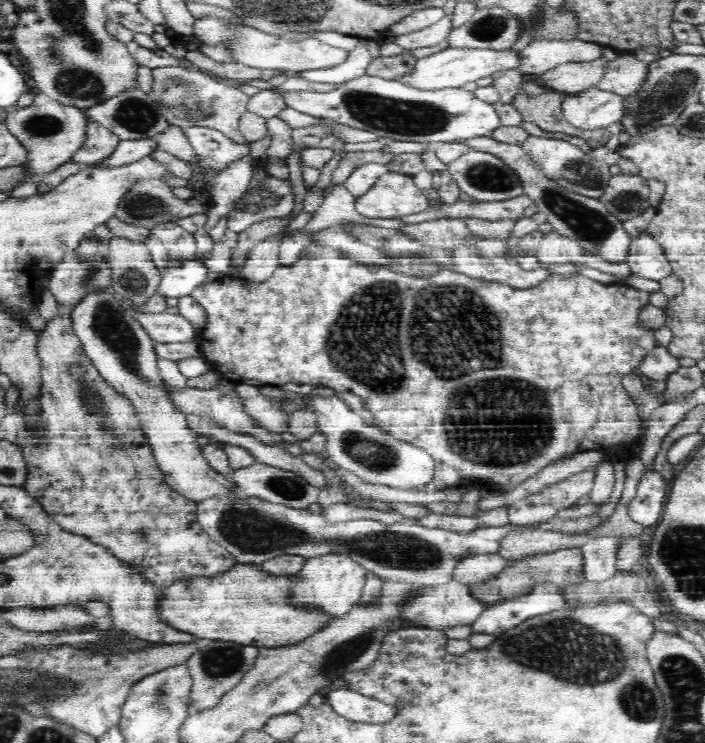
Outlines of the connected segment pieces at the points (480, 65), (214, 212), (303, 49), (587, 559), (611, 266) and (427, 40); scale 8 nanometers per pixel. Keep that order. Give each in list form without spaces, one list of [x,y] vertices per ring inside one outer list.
[[[443,49],[424,58],[417,58],[410,70],[395,76],[395,81],[402,86],[416,90],[440,90],[442,88],[462,88],[470,82],[491,76],[494,72],[517,68],[518,54],[507,50],[448,50]]]
[[[249,157],[247,160],[230,166],[226,172],[212,182],[212,185],[208,186],[209,192],[215,199],[215,206],[208,210],[206,224],[194,233],[198,250],[204,251],[204,254],[207,253],[213,241],[210,232],[218,226],[222,215],[234,208],[242,194],[248,190],[253,177],[252,163],[250,163]]]
[[[202,18],[202,20],[195,20],[194,35],[200,40],[202,44],[212,44],[218,41],[230,41],[230,47],[234,51],[236,62],[243,63],[246,66],[261,68],[261,69],[275,69],[286,68],[294,72],[304,72],[314,69],[322,68],[336,68],[340,64],[344,64],[350,58],[350,50],[328,44],[320,40],[304,40],[300,44],[291,44],[280,36],[268,36],[263,32],[258,32],[253,28],[244,26],[244,30],[239,30],[235,26],[223,24],[219,20],[213,18]]]
[[[598,538],[580,547],[584,580],[602,582],[618,571],[616,568],[618,540],[620,538]]]
[[[556,231],[544,235],[540,246],[535,250],[535,255],[538,258],[538,268],[541,269],[555,264],[574,263],[598,269],[618,278],[632,274],[627,262],[609,262],[606,258],[584,249],[578,241]]]
[[[445,16],[435,23],[429,24],[426,28],[395,37],[395,42],[404,51],[420,50],[420,48],[428,48],[428,46],[434,47],[436,44],[444,42],[451,28],[451,16]]]

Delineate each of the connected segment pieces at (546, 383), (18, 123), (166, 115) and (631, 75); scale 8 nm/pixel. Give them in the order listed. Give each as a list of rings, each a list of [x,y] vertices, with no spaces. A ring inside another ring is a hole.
[[[338,258],[338,260],[322,260],[322,262],[318,262],[318,260],[310,260],[310,262],[304,262],[304,260],[296,260],[296,263],[295,263],[295,264],[294,264],[294,265],[291,265],[291,266],[290,266],[290,267],[281,267],[281,266],[280,266],[280,267],[279,267],[279,268],[278,268],[278,269],[277,269],[277,270],[276,270],[276,271],[275,271],[275,272],[274,272],[274,274],[272,274],[272,276],[270,276],[270,278],[268,278],[268,280],[264,280],[264,282],[256,282],[256,281],[252,281],[252,280],[248,280],[248,279],[244,279],[244,278],[243,278],[243,277],[241,277],[241,276],[240,276],[240,277],[232,277],[232,276],[225,276],[225,277],[223,277],[223,276],[221,276],[221,277],[220,277],[220,278],[219,278],[219,279],[218,279],[218,280],[212,280],[212,281],[210,281],[210,282],[208,282],[208,283],[206,283],[206,284],[203,284],[203,285],[202,285],[202,286],[199,286],[199,287],[196,287],[196,288],[195,288],[195,289],[194,289],[194,290],[193,290],[193,291],[192,291],[192,292],[191,292],[191,294],[190,294],[190,295],[192,295],[192,297],[194,297],[194,298],[195,298],[195,299],[198,299],[198,301],[200,301],[200,303],[202,303],[202,305],[204,305],[204,308],[205,308],[205,309],[206,309],[206,312],[207,312],[207,313],[208,313],[208,326],[206,326],[206,328],[202,328],[202,331],[201,331],[201,332],[199,332],[199,333],[198,333],[198,334],[197,334],[197,335],[196,335],[196,336],[195,336],[195,338],[196,338],[196,341],[198,341],[198,343],[200,343],[200,347],[202,347],[202,356],[203,356],[203,357],[204,357],[204,358],[205,358],[205,359],[206,359],[206,360],[208,360],[208,364],[210,364],[210,368],[211,368],[211,370],[213,370],[213,371],[215,371],[215,372],[216,372],[216,373],[219,373],[219,374],[220,374],[220,375],[221,375],[221,376],[222,376],[222,378],[223,378],[223,379],[224,379],[224,380],[228,380],[228,381],[233,381],[233,382],[234,382],[234,383],[235,383],[235,384],[239,384],[239,383],[246,383],[246,384],[251,384],[251,385],[254,385],[254,386],[266,386],[266,385],[270,385],[270,386],[278,386],[278,387],[282,387],[282,386],[286,386],[286,384],[310,384],[310,386],[314,386],[314,387],[315,387],[315,386],[326,386],[326,387],[330,387],[330,388],[331,388],[331,389],[334,389],[334,390],[337,390],[337,391],[338,391],[338,392],[352,392],[352,394],[357,394],[357,395],[359,395],[359,396],[361,396],[361,398],[362,398],[362,400],[363,400],[363,403],[364,403],[364,407],[366,407],[366,408],[367,408],[367,409],[369,409],[369,410],[370,410],[370,414],[372,414],[372,422],[370,422],[370,426],[371,426],[371,427],[373,427],[373,428],[376,428],[376,429],[378,429],[378,430],[379,430],[379,431],[381,431],[381,432],[382,432],[382,433],[384,433],[384,432],[385,432],[385,433],[386,433],[386,434],[389,434],[389,435],[390,435],[390,436],[391,436],[391,437],[394,437],[394,438],[395,438],[395,439],[396,439],[396,440],[399,440],[399,441],[402,441],[402,442],[407,442],[407,443],[408,443],[408,444],[411,444],[411,445],[412,445],[412,446],[416,446],[416,447],[418,447],[418,448],[424,448],[424,450],[428,450],[428,452],[427,452],[427,453],[428,453],[428,454],[430,454],[430,456],[431,456],[431,457],[432,457],[432,458],[433,458],[433,462],[434,462],[434,463],[435,463],[435,466],[434,466],[434,468],[433,468],[433,473],[432,473],[432,476],[431,476],[431,479],[430,479],[430,480],[429,480],[429,481],[428,481],[428,482],[427,482],[427,484],[423,484],[423,485],[418,485],[418,486],[415,486],[415,488],[410,488],[410,489],[414,489],[414,491],[415,491],[415,492],[422,492],[422,493],[426,493],[426,494],[428,494],[428,493],[437,493],[437,492],[440,492],[440,491],[442,491],[442,490],[452,490],[452,489],[457,489],[457,490],[458,490],[458,491],[460,491],[460,490],[461,490],[461,489],[465,489],[465,490],[466,490],[466,491],[469,491],[469,490],[481,490],[481,491],[491,491],[491,492],[492,492],[492,493],[493,493],[493,494],[496,494],[496,495],[501,495],[501,494],[510,494],[510,492],[514,492],[514,490],[516,490],[516,488],[518,488],[518,486],[520,486],[520,484],[524,484],[524,482],[525,482],[525,480],[526,480],[526,478],[528,478],[528,477],[529,477],[529,476],[534,476],[534,475],[535,475],[535,474],[536,474],[536,473],[537,473],[537,472],[540,472],[540,470],[542,470],[542,469],[543,469],[543,468],[546,468],[546,466],[548,466],[548,465],[549,465],[549,464],[554,464],[554,462],[558,462],[558,461],[559,461],[559,460],[564,460],[564,459],[567,459],[567,458],[570,458],[570,457],[571,457],[571,456],[572,456],[572,455],[573,455],[573,454],[578,454],[578,453],[582,453],[582,452],[586,452],[586,451],[592,451],[592,450],[594,450],[594,451],[596,451],[596,452],[600,452],[600,453],[602,453],[602,454],[603,454],[603,456],[604,456],[604,457],[605,457],[605,460],[606,460],[606,461],[609,461],[609,462],[612,462],[612,463],[613,463],[613,462],[624,462],[624,463],[628,463],[628,462],[632,462],[632,460],[637,460],[637,459],[638,459],[638,458],[639,458],[639,455],[638,455],[638,452],[636,452],[636,446],[638,446],[638,440],[642,440],[642,436],[644,436],[644,434],[646,434],[646,424],[642,424],[642,406],[640,406],[640,402],[638,402],[638,400],[640,400],[640,398],[634,398],[634,396],[632,396],[632,394],[630,394],[630,392],[628,392],[628,390],[626,390],[626,388],[624,388],[624,386],[623,386],[623,385],[622,385],[622,380],[624,380],[624,378],[626,378],[626,376],[630,376],[630,374],[634,374],[634,373],[637,373],[637,372],[639,372],[639,370],[638,370],[638,368],[641,368],[641,367],[642,367],[642,366],[645,366],[645,365],[644,365],[644,364],[643,364],[643,363],[644,363],[644,362],[645,362],[645,361],[646,361],[646,358],[648,358],[648,356],[650,356],[650,354],[652,354],[652,352],[654,352],[654,348],[656,348],[656,347],[657,347],[657,346],[658,346],[658,342],[657,342],[657,340],[656,340],[656,339],[655,339],[655,334],[654,334],[654,333],[653,333],[653,331],[652,331],[652,330],[646,330],[646,329],[645,329],[645,328],[640,328],[640,326],[638,326],[638,325],[637,325],[637,322],[636,322],[636,319],[637,319],[637,314],[638,314],[638,309],[639,309],[639,308],[640,308],[640,307],[641,307],[641,306],[642,306],[642,305],[643,305],[643,304],[646,304],[646,303],[648,303],[648,302],[649,302],[649,292],[648,292],[648,291],[647,291],[647,290],[644,290],[644,289],[639,289],[639,288],[636,288],[636,287],[633,287],[633,286],[630,286],[630,285],[625,285],[625,284],[624,284],[624,283],[620,283],[620,282],[614,282],[614,283],[607,283],[607,284],[602,284],[602,283],[600,283],[600,282],[598,282],[598,281],[594,281],[594,280],[592,280],[592,279],[589,279],[589,278],[588,278],[588,277],[583,277],[583,276],[582,276],[582,275],[579,275],[579,274],[552,274],[552,273],[550,273],[550,274],[548,274],[548,276],[546,276],[546,277],[544,277],[544,278],[543,278],[543,279],[542,279],[542,280],[541,280],[541,281],[540,281],[540,282],[538,282],[538,284],[535,284],[535,285],[534,285],[534,286],[529,286],[529,287],[528,287],[528,288],[516,288],[516,287],[514,287],[514,286],[512,286],[512,285],[510,285],[510,284],[508,284],[508,283],[506,283],[506,282],[498,282],[498,281],[486,281],[486,280],[482,280],[482,279],[478,279],[478,278],[473,278],[473,277],[470,277],[470,276],[467,276],[467,275],[466,275],[466,274],[460,274],[460,272],[456,272],[456,271],[448,271],[448,270],[442,270],[442,271],[441,271],[441,272],[440,272],[440,273],[439,273],[439,274],[438,274],[438,275],[437,275],[437,276],[434,276],[434,277],[426,277],[426,278],[424,278],[424,277],[421,277],[421,278],[409,278],[409,277],[406,277],[406,276],[403,276],[403,275],[400,275],[400,274],[397,274],[397,273],[394,273],[394,272],[392,272],[392,271],[390,271],[390,270],[389,270],[389,269],[388,269],[388,268],[387,268],[387,267],[382,267],[382,266],[377,266],[377,267],[376,267],[376,266],[366,266],[366,264],[358,264],[358,262],[352,262],[352,260],[350,260],[350,258]],[[368,350],[370,350],[370,352],[378,352],[378,354],[380,354],[380,352],[382,352],[382,354],[388,354],[388,356],[342,356],[342,352],[344,352],[344,354],[354,354],[354,352],[368,352]],[[462,364],[464,364],[464,366],[478,366],[478,364],[486,364],[486,366],[494,366],[494,368],[482,368],[482,370],[468,370],[468,372],[460,372],[460,370],[458,370],[458,366],[462,366]]]
[[[36,92],[33,103],[22,110],[8,114],[5,125],[31,151],[31,162],[27,165],[34,171],[34,179],[39,183],[48,173],[69,164],[85,146],[89,138],[91,121],[85,111],[77,106],[68,106],[50,98],[42,92]]]
[[[184,66],[154,68],[152,71],[151,96],[162,106],[162,118],[178,127],[209,127],[216,130],[232,143],[249,146],[249,141],[239,132],[239,118],[248,111],[251,96],[216,81],[200,70]]]
[[[634,54],[620,55],[611,60],[610,70],[598,87],[630,98],[644,90],[648,78],[650,78],[649,62]]]

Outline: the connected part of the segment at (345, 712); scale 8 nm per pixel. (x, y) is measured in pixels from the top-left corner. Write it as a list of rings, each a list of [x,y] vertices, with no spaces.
[[[342,688],[330,691],[327,696],[334,711],[352,722],[382,724],[396,718],[398,708],[376,697],[362,694],[354,689]]]

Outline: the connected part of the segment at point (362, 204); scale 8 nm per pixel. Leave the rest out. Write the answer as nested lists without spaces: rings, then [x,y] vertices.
[[[386,172],[372,189],[356,199],[356,211],[366,217],[390,218],[390,216],[442,211],[443,202],[433,196],[434,191],[417,188],[412,176]]]

